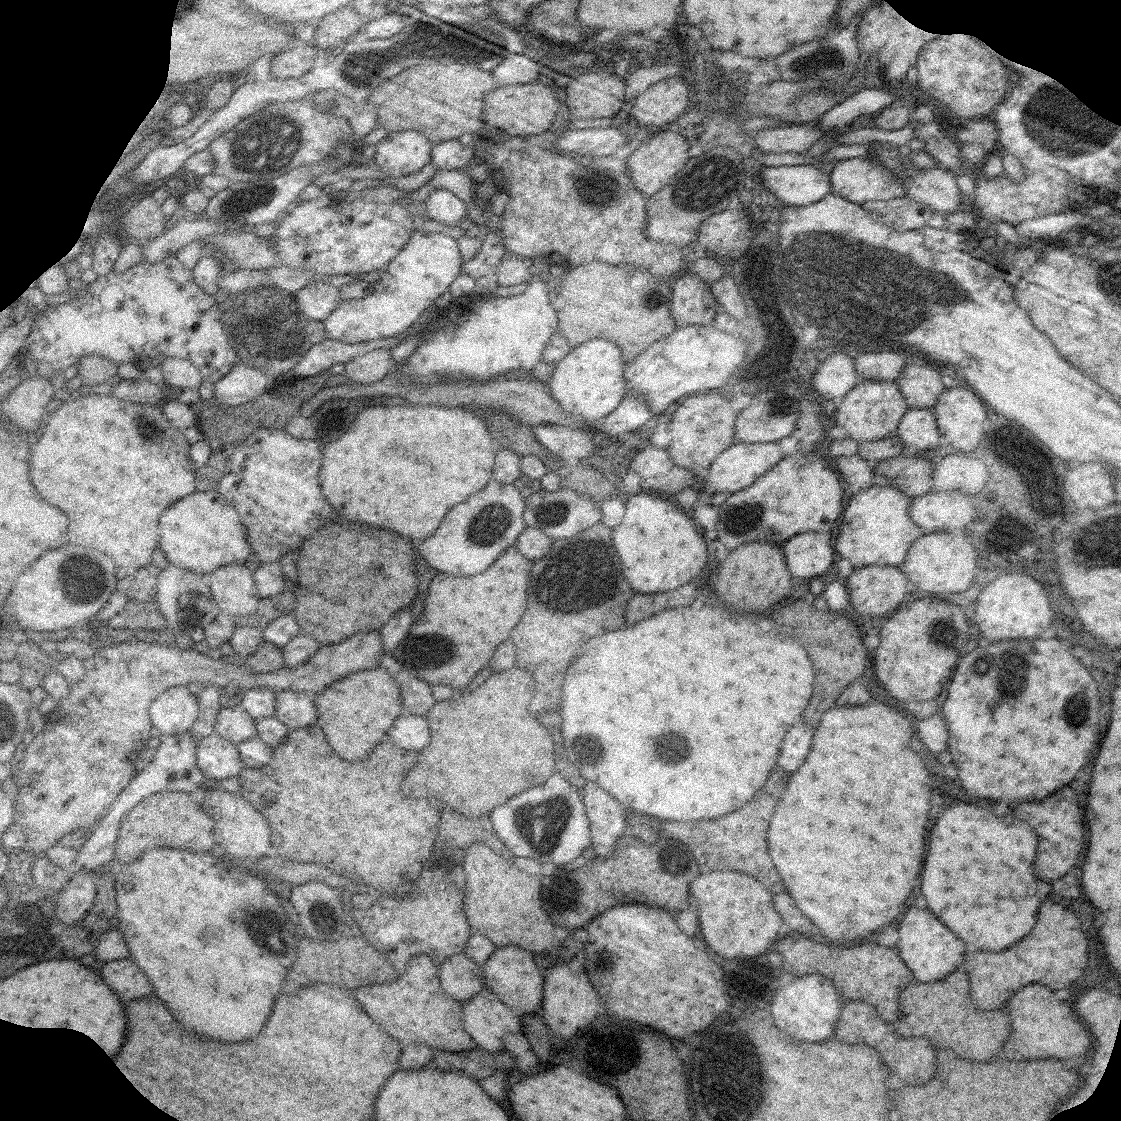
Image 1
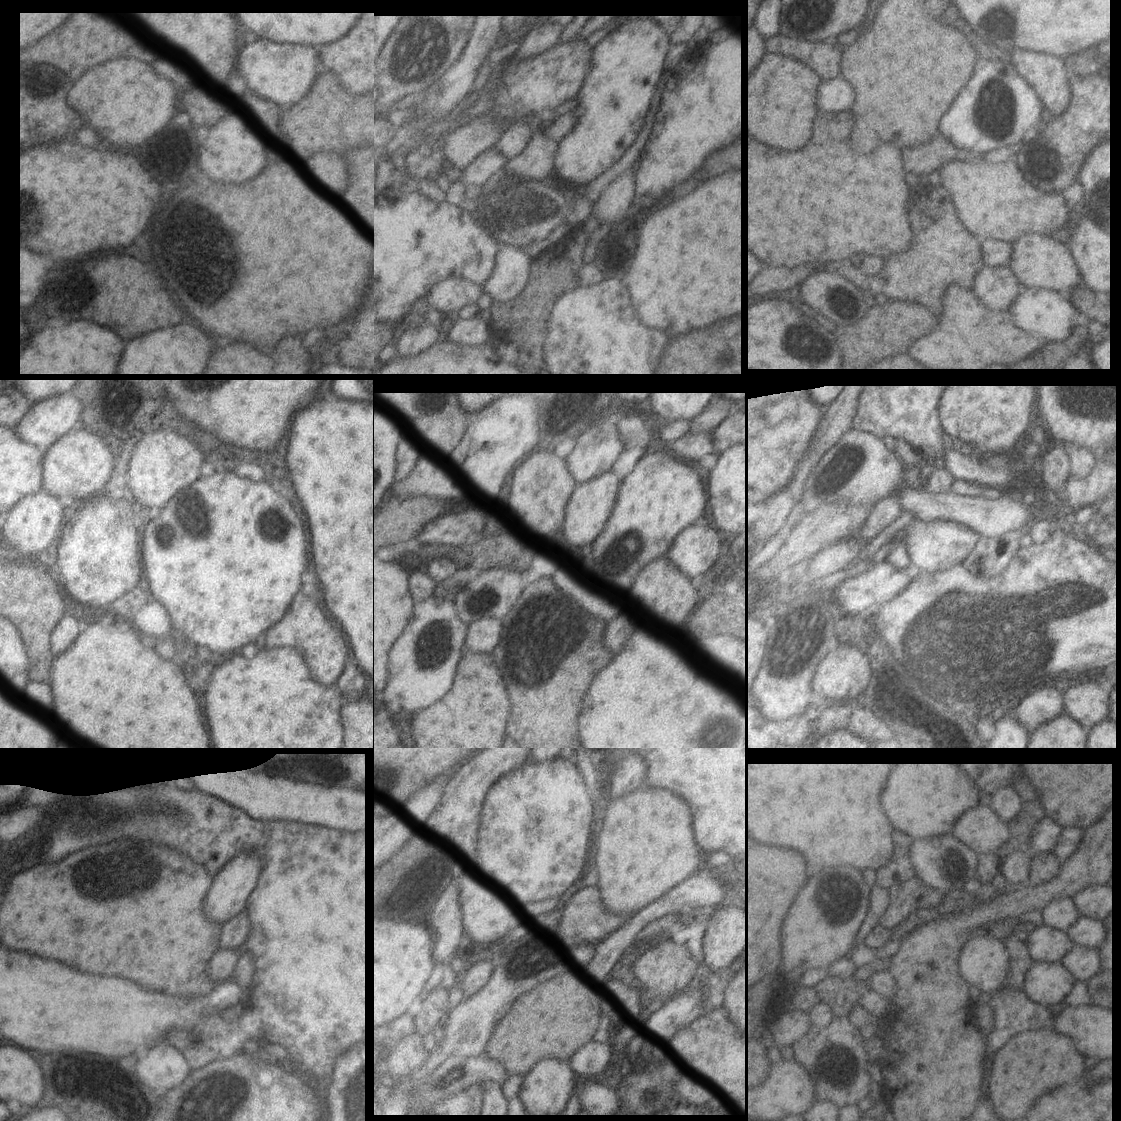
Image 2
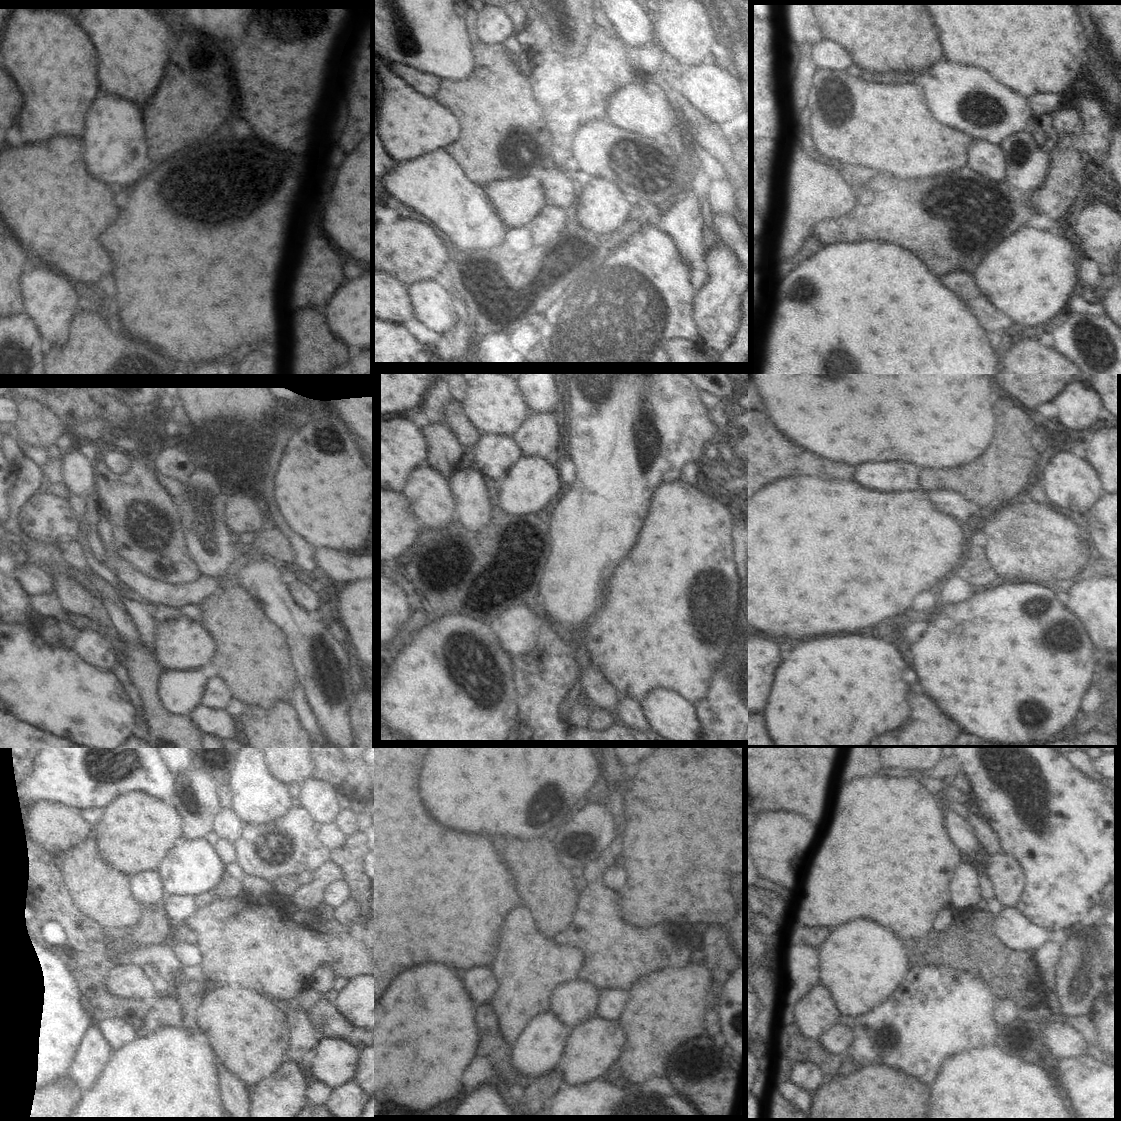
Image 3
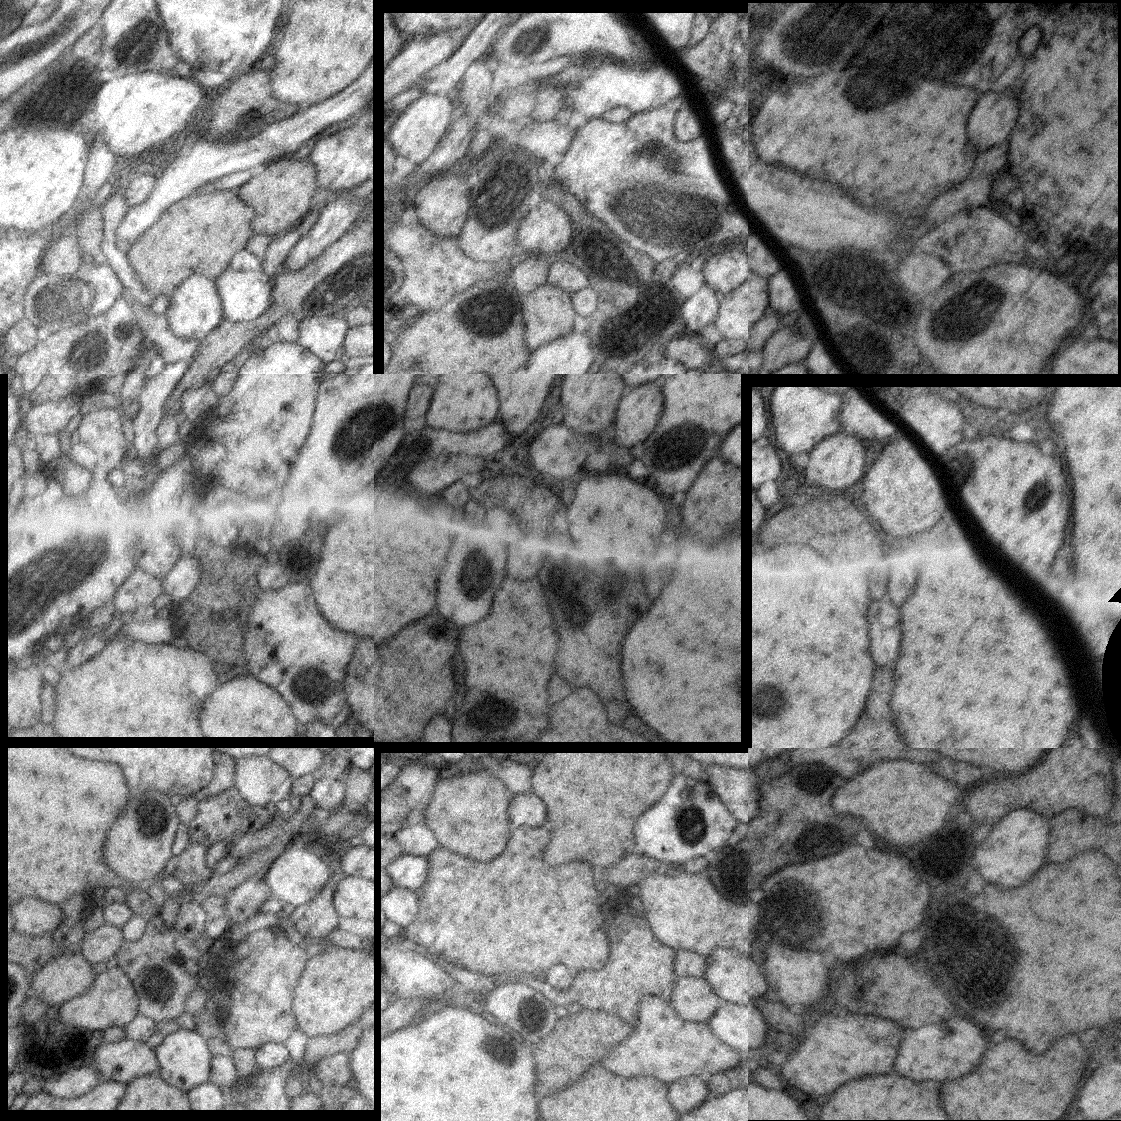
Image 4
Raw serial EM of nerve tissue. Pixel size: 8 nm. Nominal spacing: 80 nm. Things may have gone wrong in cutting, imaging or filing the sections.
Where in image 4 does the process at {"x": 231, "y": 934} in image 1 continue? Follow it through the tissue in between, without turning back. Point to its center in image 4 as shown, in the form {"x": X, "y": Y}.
{"x": 462, "y": 1091}

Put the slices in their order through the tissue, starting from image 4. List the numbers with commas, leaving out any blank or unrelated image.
4, 3, 2, 1

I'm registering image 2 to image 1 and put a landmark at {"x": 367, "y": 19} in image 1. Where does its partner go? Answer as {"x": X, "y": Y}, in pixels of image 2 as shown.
{"x": 455, "y": 981}

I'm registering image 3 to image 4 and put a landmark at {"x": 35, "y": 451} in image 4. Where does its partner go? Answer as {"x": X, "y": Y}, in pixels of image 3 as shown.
{"x": 44, "y": 454}

